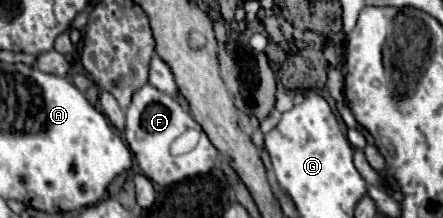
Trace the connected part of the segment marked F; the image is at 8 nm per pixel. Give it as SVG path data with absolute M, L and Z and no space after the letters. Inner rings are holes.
M144 85L142 89L138 89L132 97L130 107L126 109L126 141L142 169L142 173L162 185L174 185L180 183L188 177L198 177L198 175L208 175L218 159L218 151L214 149L214 145L210 143L210 139L206 135L202 135L200 145L196 149L192 149L188 155L170 155L170 145L176 137L180 137L188 125L190 125L192 117L190 113L178 103L178 99L158 91L154 85Z

